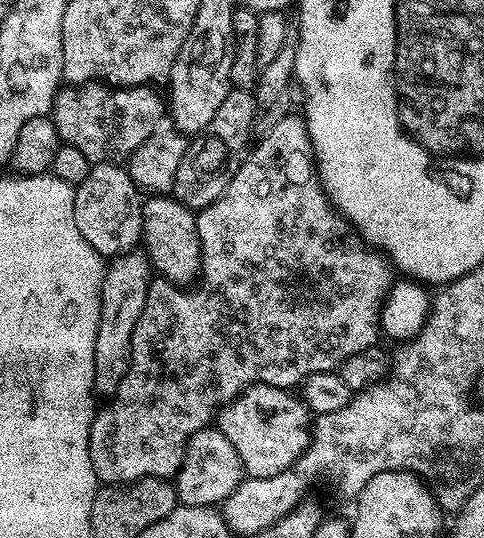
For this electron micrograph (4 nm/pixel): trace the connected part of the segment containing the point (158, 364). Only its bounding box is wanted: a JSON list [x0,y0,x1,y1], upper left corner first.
[89,112,395,484]

